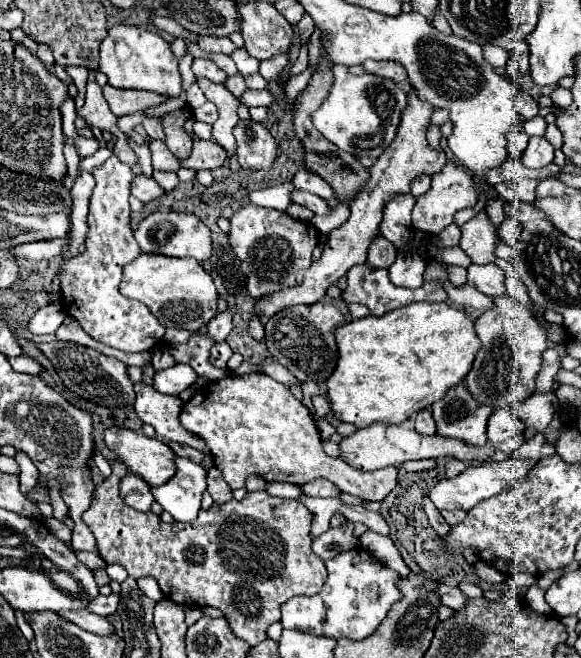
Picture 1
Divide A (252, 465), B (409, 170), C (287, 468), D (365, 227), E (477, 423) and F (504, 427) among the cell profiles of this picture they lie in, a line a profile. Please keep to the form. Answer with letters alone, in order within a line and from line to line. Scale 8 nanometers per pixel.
A C
B D
E
F

